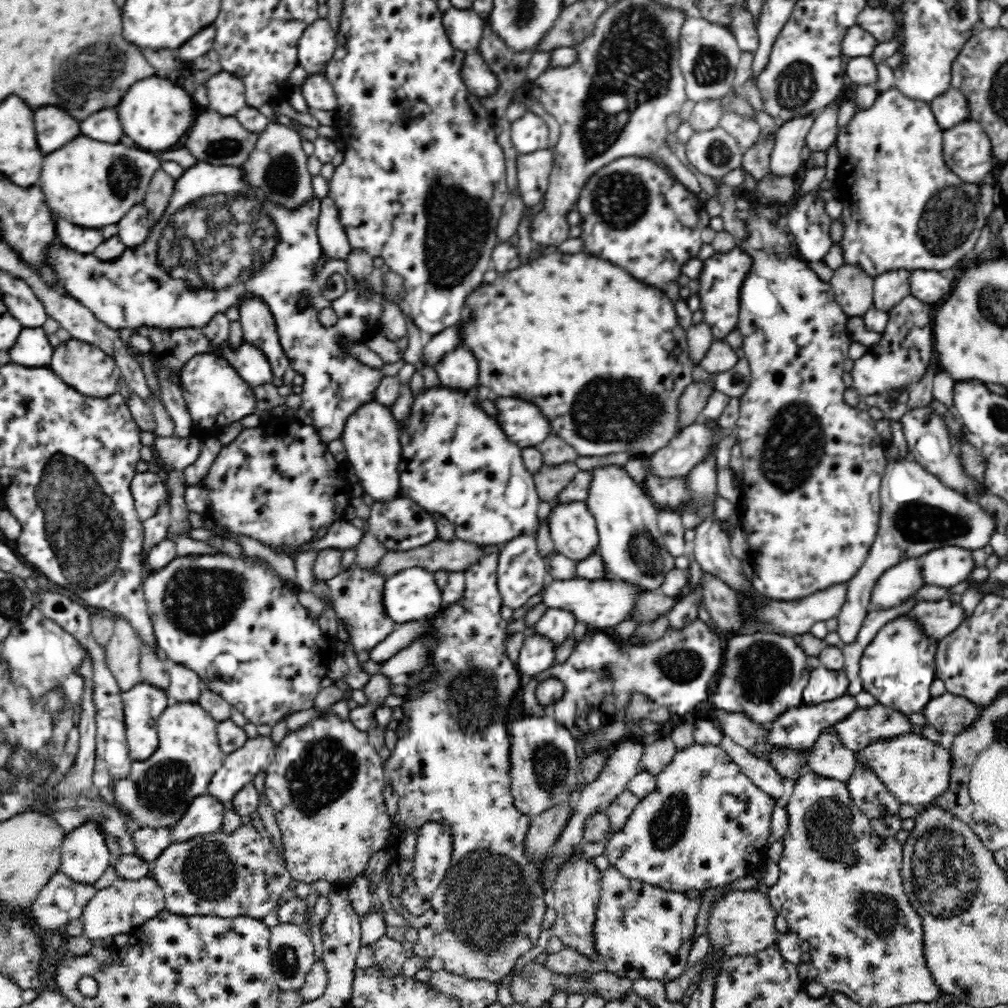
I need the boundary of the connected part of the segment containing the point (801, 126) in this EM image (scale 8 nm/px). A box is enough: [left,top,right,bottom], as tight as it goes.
[770,110,820,177]

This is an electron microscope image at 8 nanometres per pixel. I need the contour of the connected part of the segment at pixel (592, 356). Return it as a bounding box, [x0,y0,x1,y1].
[464,250,696,457]

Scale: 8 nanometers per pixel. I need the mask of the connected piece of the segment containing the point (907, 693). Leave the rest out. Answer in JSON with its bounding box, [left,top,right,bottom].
[860,615,937,715]

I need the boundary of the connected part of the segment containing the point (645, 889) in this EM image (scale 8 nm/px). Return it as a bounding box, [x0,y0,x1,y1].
[595,866,700,984]

